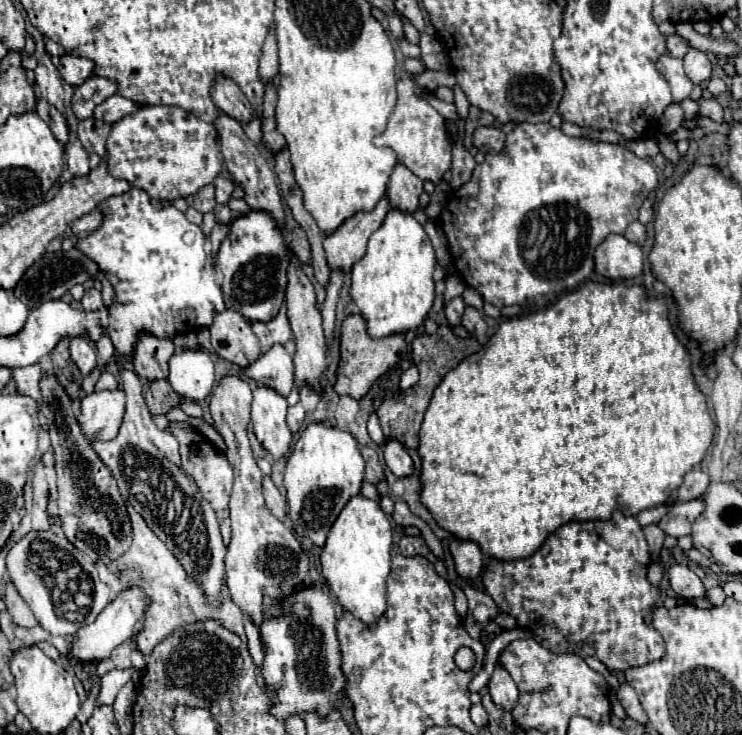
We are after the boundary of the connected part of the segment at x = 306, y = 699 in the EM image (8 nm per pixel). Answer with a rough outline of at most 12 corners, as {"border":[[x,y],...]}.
{"border":[[266,597],[260,673],[270,713],[344,701],[334,601]]}

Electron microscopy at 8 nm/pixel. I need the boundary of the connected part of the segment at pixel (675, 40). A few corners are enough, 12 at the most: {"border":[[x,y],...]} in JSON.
{"border":[[678,35],[666,37],[666,53],[684,57],[690,45]]}

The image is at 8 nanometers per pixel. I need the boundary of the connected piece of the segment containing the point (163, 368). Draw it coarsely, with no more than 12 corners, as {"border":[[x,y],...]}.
{"border":[[140,333],[132,365],[142,379],[166,379],[172,339]]}

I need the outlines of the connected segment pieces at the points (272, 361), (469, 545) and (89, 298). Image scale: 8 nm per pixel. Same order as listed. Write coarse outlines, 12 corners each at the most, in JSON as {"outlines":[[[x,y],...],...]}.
{"outlines":[[[276,343],[246,369],[246,377],[288,397],[292,357]],[[450,541],[456,573],[476,579],[482,571],[482,551],[472,541]],[[86,291],[82,307],[86,311],[102,309],[102,295]]]}

